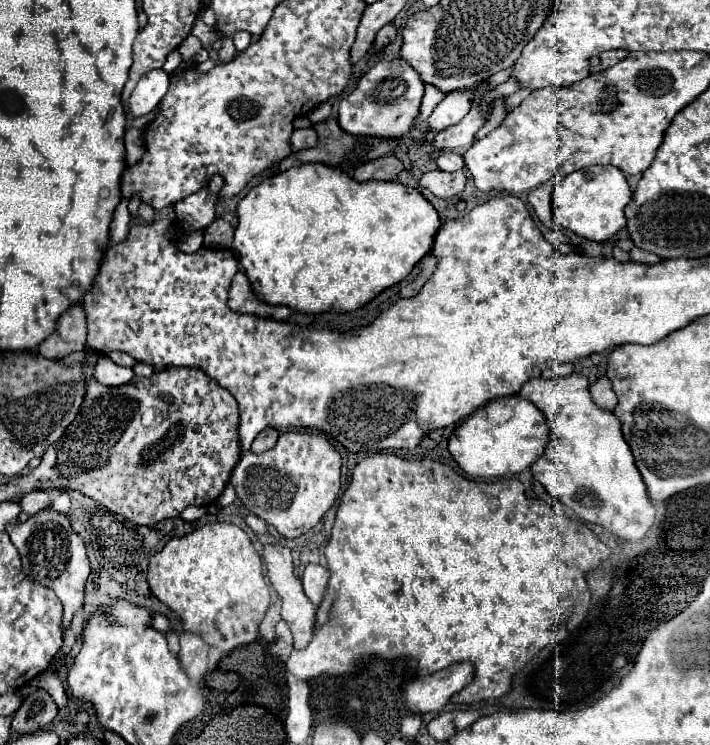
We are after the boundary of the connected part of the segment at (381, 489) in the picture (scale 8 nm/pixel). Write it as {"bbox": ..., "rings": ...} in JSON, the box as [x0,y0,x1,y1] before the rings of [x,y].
{"bbox":[286,454,610,704],"rings":[[[376,454],[372,458],[358,462],[352,472],[352,484],[348,484],[344,498],[338,506],[336,522],[332,528],[332,538],[326,546],[330,584],[328,584],[326,596],[316,614],[314,636],[304,650],[292,650],[290,658],[286,660],[286,668],[300,680],[308,682],[322,674],[334,676],[334,678],[352,674],[360,664],[366,664],[366,660],[370,660],[370,658],[376,658],[376,660],[416,658],[420,662],[418,664],[420,676],[434,674],[454,662],[470,660],[476,666],[474,680],[452,698],[452,704],[472,704],[472,702],[500,698],[500,696],[508,694],[514,672],[524,668],[524,664],[534,654],[538,654],[542,648],[567,640],[584,621],[588,613],[588,606],[590,606],[590,592],[588,592],[584,574],[586,574],[586,570],[596,568],[608,556],[610,556],[608,546],[602,544],[590,528],[586,528],[582,522],[566,518],[562,512],[552,510],[544,500],[526,498],[524,486],[516,478],[502,478],[496,482],[468,480],[468,478],[456,474],[450,466],[444,466],[434,460],[410,462],[410,460],[404,460],[394,454]]]}

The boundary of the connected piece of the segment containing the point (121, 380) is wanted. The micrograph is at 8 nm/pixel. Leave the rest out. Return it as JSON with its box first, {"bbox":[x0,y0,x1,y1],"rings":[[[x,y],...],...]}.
{"bbox":[94,356,134,386],"rings":[[[100,356],[98,364],[96,364],[96,372],[94,378],[104,384],[104,386],[122,386],[126,382],[130,382],[134,376],[132,368],[124,368],[114,364],[108,356]]]}

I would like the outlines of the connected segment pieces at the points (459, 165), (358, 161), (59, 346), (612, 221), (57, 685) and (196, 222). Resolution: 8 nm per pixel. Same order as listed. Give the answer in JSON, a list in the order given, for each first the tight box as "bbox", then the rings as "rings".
[{"bbox":[434,152,464,172],"rings":[[[442,152],[436,160],[434,160],[438,170],[444,172],[454,172],[454,170],[462,170],[464,168],[464,158],[458,152]]]},{"bbox":[290,118,400,172],"rings":[[[328,118],[324,122],[318,122],[312,126],[318,134],[318,144],[314,148],[308,148],[308,150],[300,150],[300,152],[294,152],[290,154],[290,164],[308,164],[308,162],[320,162],[320,164],[326,164],[330,168],[340,168],[344,172],[352,172],[356,170],[356,166],[362,166],[364,162],[370,162],[374,158],[380,158],[380,156],[386,156],[390,154],[400,142],[394,142],[394,140],[376,140],[376,138],[366,138],[366,136],[352,136],[352,134],[344,134],[344,130],[338,126],[338,122],[334,118]]]},{"bbox":[38,302,86,360],"rings":[[[76,302],[58,318],[56,330],[40,344],[38,352],[44,358],[52,360],[84,348],[86,348],[86,314],[82,302]]]},{"bbox":[552,166,632,242],"rings":[[[588,166],[568,174],[552,194],[554,218],[562,228],[572,230],[574,234],[602,242],[612,238],[620,228],[626,226],[624,206],[630,202],[632,190],[624,174],[616,166]]]},{"bbox":[39,672,67,709],"rings":[[[44,672],[40,678],[39,688],[46,690],[52,696],[59,709],[67,706],[66,690],[56,674]]]},{"bbox":[176,176,222,232],"rings":[[[214,176],[206,188],[198,190],[196,194],[180,200],[176,208],[176,218],[180,226],[188,232],[192,230],[204,230],[212,224],[214,216],[214,204],[218,200],[218,192],[222,188],[222,178]]]}]

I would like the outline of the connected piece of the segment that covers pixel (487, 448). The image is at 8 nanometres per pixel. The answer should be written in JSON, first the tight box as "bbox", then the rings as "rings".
{"bbox":[448,394,550,478],"rings":[[[520,394],[490,400],[462,420],[448,438],[448,450],[456,464],[472,478],[498,478],[518,474],[536,462],[550,442],[550,428],[542,412]]]}

